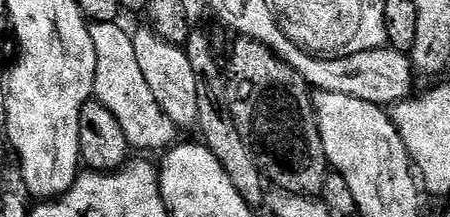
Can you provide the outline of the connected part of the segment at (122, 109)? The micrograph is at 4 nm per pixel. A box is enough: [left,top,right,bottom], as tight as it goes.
[90,21,177,153]

